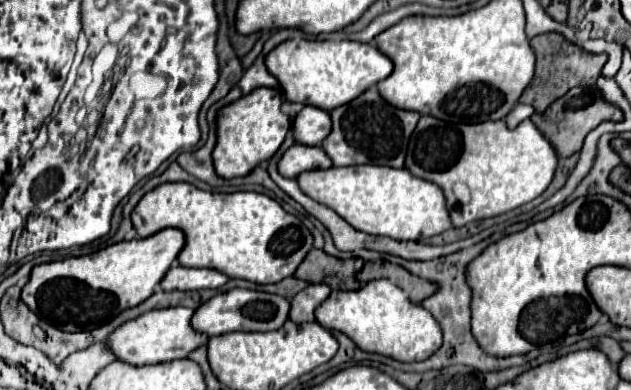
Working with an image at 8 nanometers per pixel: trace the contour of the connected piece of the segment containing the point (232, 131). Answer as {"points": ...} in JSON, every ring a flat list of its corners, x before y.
{"points":[[256,88,240,100,220,108,216,116,216,146,212,150,214,170,222,178,246,176,262,160,272,158,284,142,290,120,280,110,282,96,276,88]]}

